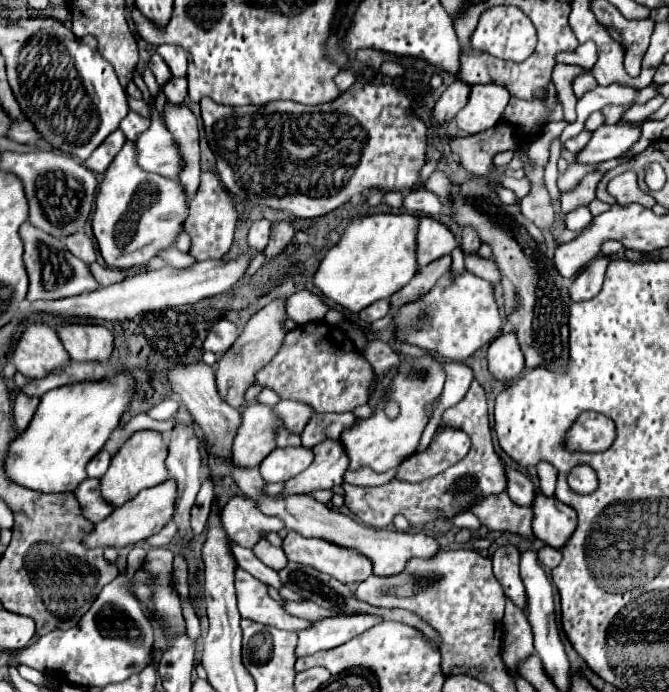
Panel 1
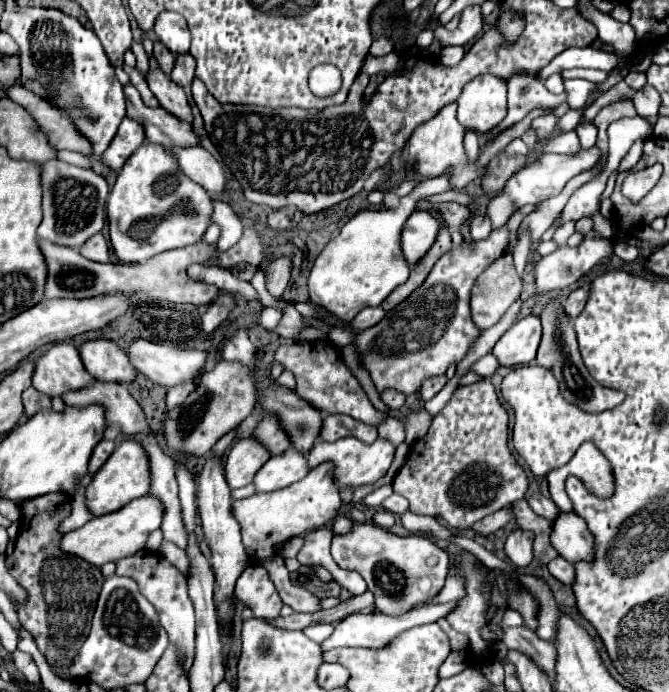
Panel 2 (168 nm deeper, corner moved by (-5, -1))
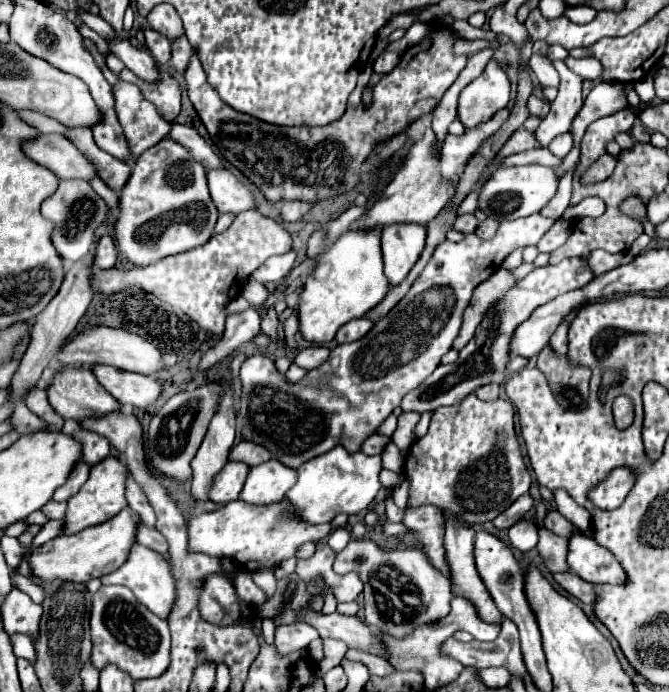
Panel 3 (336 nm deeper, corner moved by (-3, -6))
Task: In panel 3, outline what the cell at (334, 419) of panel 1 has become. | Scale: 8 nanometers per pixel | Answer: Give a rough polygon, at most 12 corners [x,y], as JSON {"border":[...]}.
{"border":[[374,433],[364,441],[362,453],[380,455],[390,437]]}

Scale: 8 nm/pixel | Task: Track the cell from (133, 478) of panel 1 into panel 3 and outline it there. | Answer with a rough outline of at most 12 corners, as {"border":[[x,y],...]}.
{"border":[[96,463],[68,499],[62,533],[112,519],[128,505],[128,467]]}

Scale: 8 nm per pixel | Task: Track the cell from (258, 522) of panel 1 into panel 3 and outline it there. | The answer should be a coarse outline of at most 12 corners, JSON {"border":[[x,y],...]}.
{"border":[[236,499],[186,521],[188,551],[244,571],[280,565],[330,523]]}

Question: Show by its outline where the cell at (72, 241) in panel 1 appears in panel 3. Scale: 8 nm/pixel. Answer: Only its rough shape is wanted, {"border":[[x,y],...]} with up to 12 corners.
{"border":[[102,235],[96,247],[96,265],[112,269],[116,245],[110,235]]}

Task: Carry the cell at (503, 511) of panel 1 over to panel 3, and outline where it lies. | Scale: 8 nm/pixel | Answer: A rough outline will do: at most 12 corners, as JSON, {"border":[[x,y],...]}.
{"border":[[540,529],[540,551],[550,573],[568,571],[568,539]]}

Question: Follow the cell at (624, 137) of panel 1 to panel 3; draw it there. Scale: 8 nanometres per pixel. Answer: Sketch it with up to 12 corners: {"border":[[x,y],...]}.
{"border":[[496,169],[478,207],[498,221],[538,213],[556,193],[554,169]]}

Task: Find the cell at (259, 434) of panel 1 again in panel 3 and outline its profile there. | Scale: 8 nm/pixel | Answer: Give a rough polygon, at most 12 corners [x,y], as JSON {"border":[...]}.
{"border":[[226,463],[208,499],[226,505],[238,499],[248,465]]}

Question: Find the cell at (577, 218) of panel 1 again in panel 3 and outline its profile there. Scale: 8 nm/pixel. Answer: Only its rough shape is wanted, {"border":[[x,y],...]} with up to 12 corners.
{"border":[[598,249],[588,257],[594,275],[634,261],[628,251],[612,254]]}

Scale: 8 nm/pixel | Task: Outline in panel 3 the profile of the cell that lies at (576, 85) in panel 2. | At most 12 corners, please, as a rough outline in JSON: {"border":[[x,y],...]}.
{"border":[[532,53],[530,69],[544,87],[558,87],[558,71],[546,55]]}

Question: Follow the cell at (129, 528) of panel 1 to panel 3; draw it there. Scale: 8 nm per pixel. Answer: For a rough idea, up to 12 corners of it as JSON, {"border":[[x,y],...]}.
{"border":[[140,517],[58,535],[30,553],[42,581],[88,583],[118,569]]}

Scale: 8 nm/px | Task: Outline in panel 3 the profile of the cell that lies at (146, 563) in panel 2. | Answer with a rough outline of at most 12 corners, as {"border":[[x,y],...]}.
{"border":[[132,545],[126,563],[102,585],[128,587],[166,619],[176,597],[160,553]]}

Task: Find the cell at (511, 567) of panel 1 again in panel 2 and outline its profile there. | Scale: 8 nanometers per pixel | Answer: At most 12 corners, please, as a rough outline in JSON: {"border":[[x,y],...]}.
{"border":[[514,530],[504,554],[516,568],[532,562],[532,532]]}

